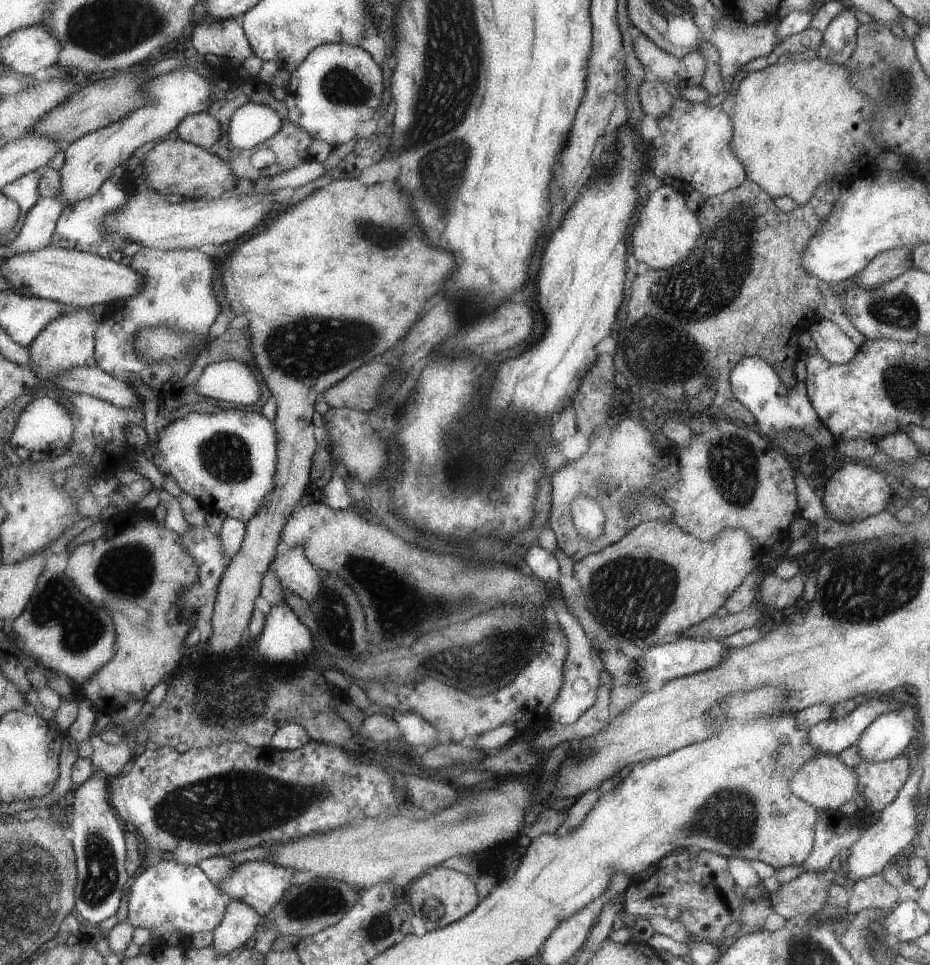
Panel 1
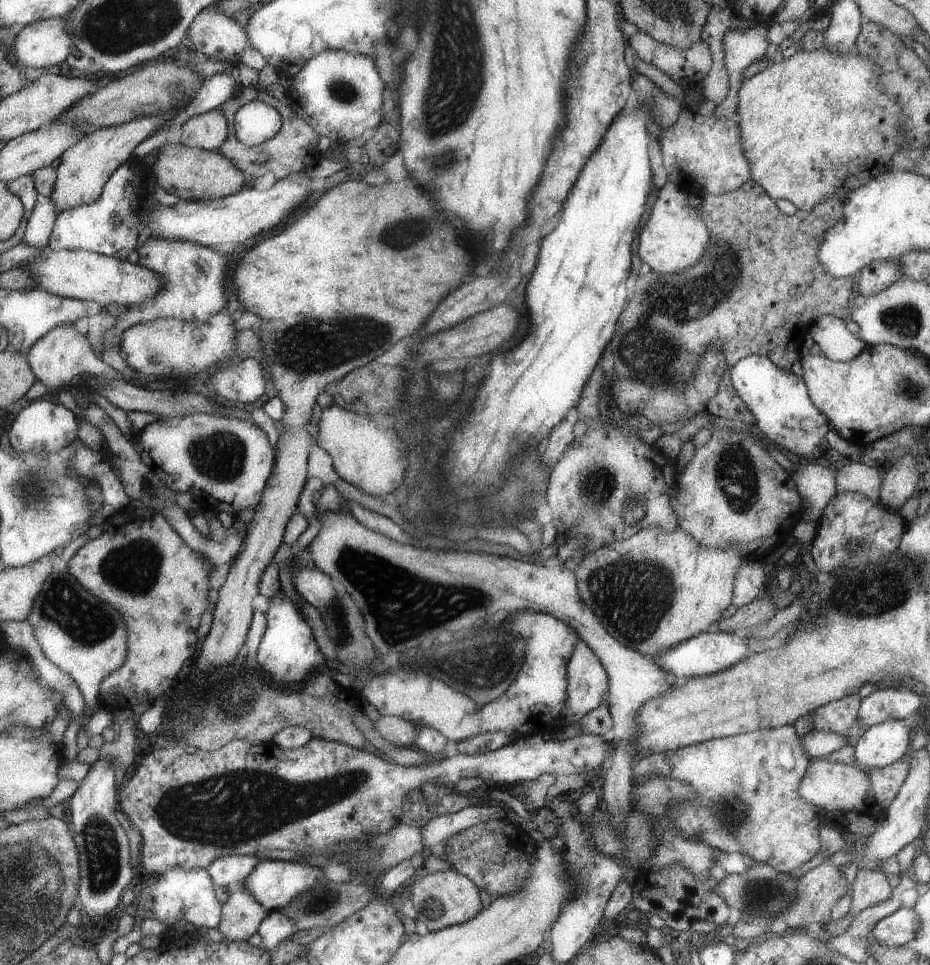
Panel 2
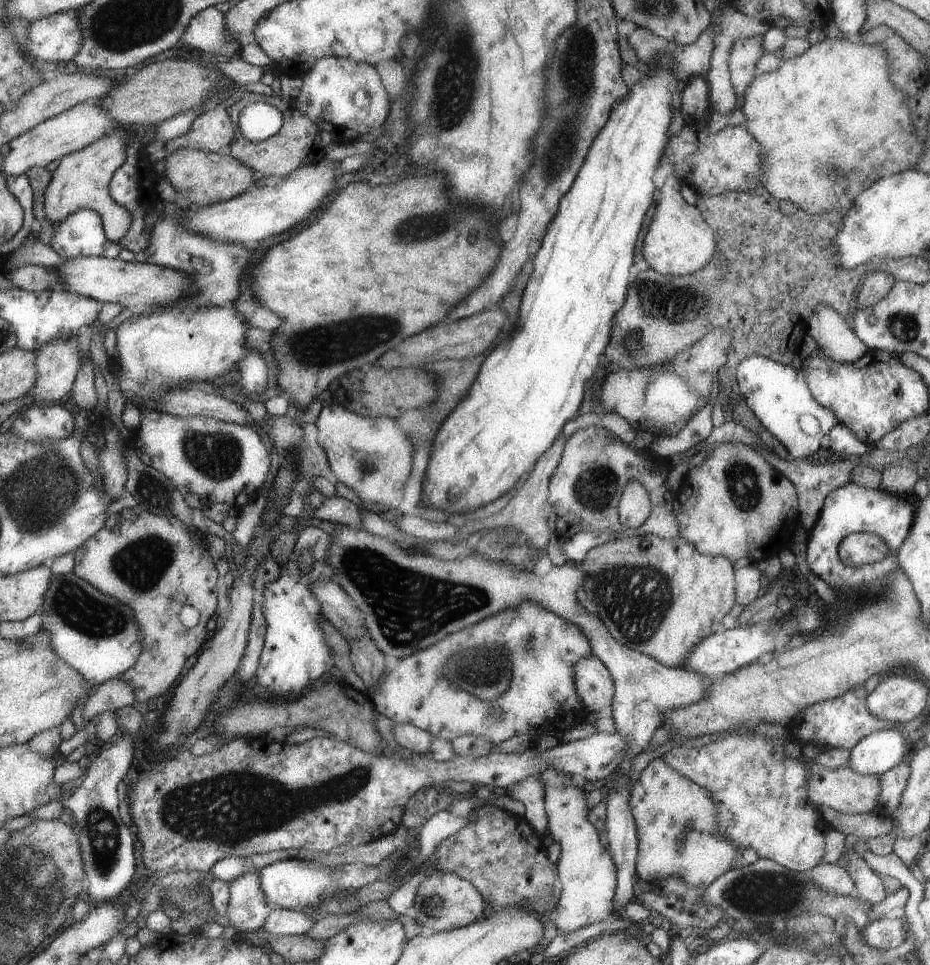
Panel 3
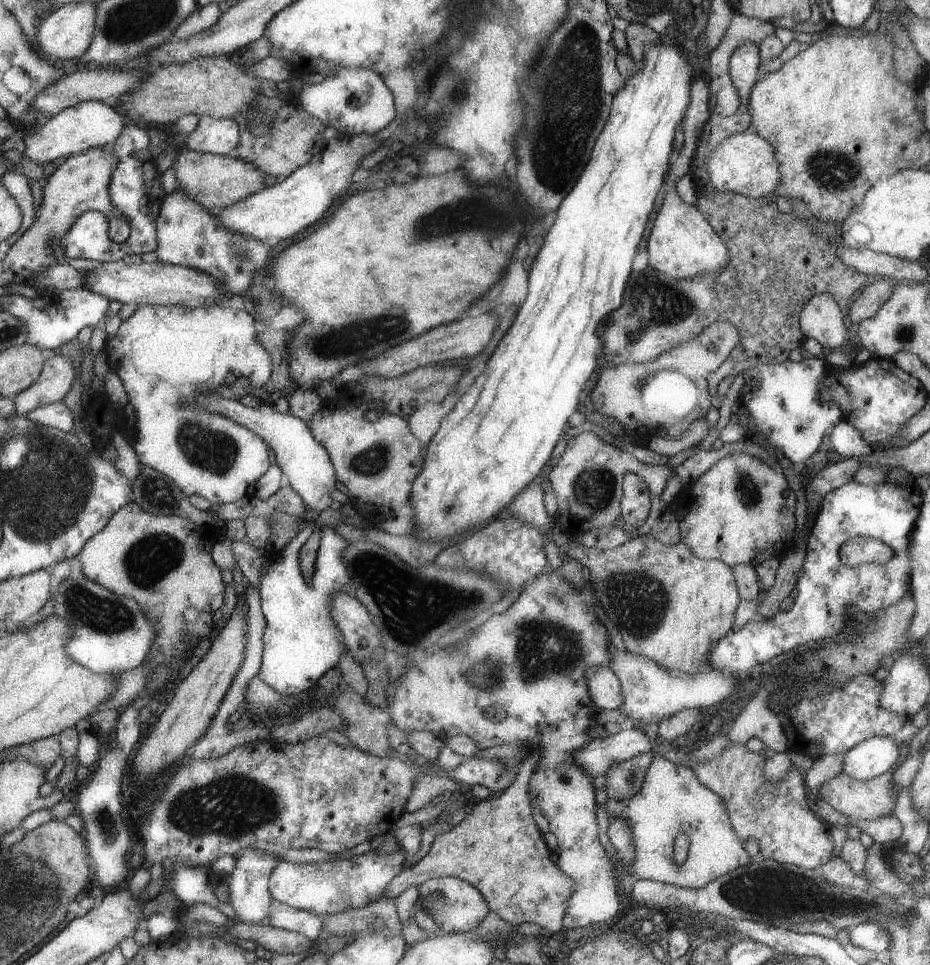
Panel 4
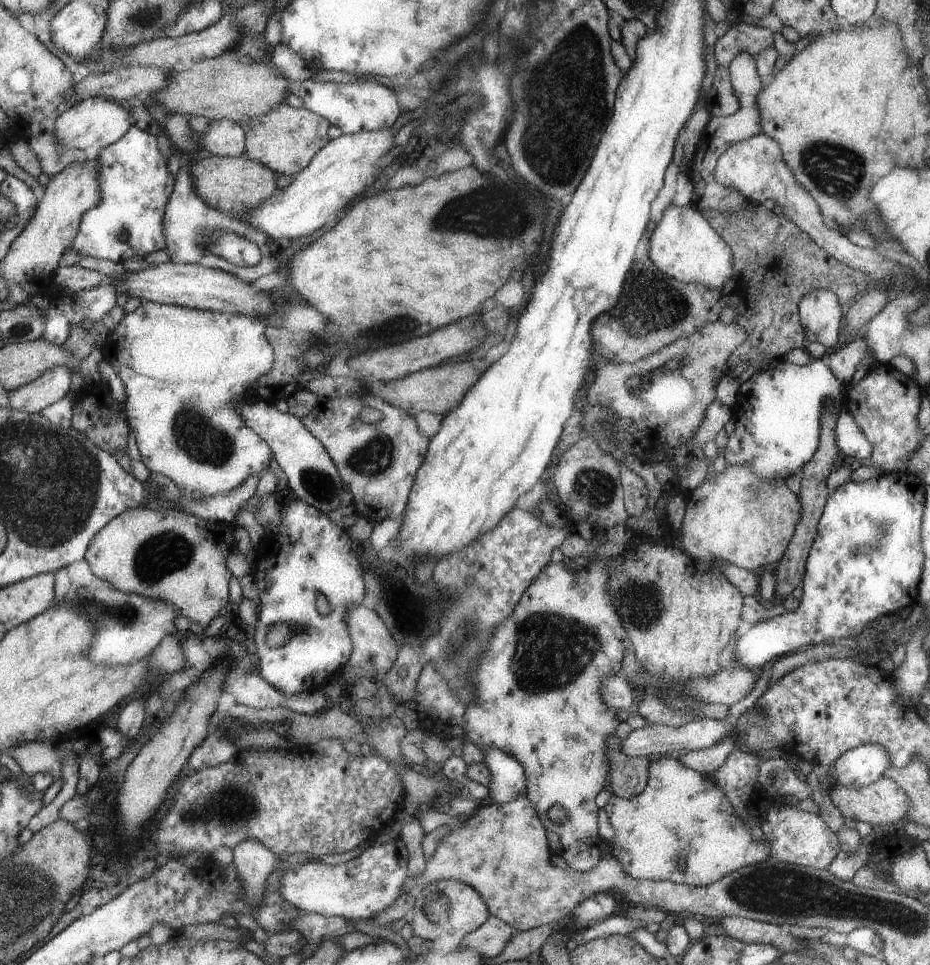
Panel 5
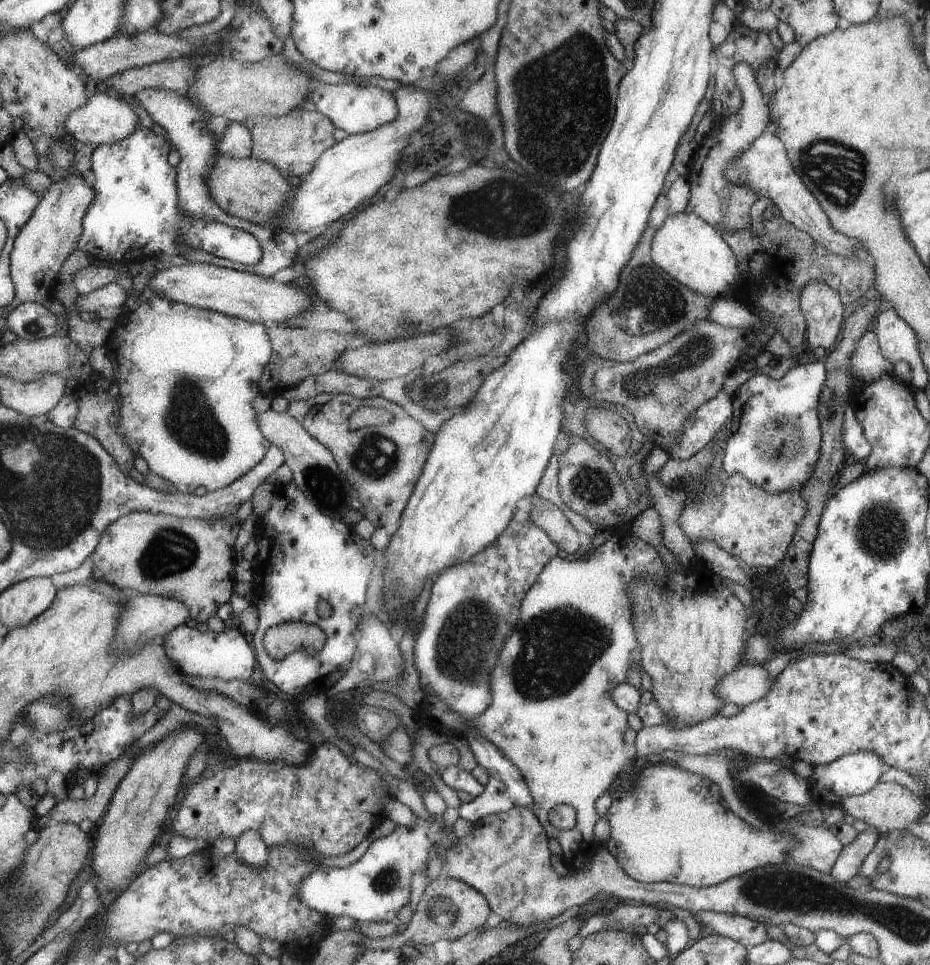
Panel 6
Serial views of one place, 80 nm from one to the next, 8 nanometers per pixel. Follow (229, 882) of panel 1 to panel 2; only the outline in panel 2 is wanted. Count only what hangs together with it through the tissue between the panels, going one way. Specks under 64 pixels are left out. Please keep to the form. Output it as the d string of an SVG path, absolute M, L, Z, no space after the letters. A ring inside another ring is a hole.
M263 861L254 868L254 871L244 881L244 887L252 892L269 912L282 911L293 902L295 895L301 894L314 886L327 881L323 877L321 867L306 865L295 861Z

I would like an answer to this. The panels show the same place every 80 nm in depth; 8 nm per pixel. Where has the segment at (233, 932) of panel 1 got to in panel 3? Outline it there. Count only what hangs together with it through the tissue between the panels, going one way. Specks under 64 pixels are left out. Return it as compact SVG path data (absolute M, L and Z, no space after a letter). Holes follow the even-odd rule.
M245 872L230 882L230 899L228 902L227 912L225 916L220 919L219 924L233 927L237 932L244 932L247 934L249 931L254 931L263 928L266 923L267 917L271 914L272 906L265 894L260 879L260 872Z

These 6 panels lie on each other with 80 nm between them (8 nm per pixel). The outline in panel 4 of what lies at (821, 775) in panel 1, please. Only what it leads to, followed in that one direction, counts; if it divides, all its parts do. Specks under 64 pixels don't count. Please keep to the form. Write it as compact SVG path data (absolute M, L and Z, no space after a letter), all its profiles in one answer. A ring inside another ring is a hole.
M889 770L871 780L858 781L840 772L821 785L818 796L815 798L827 802L833 810L855 821L872 821L881 817L889 817L895 806L891 774L892 770Z

